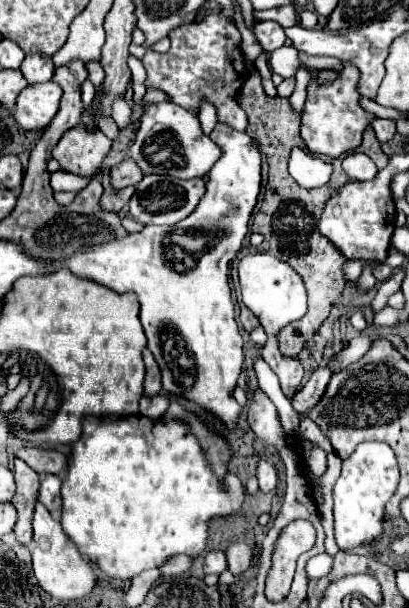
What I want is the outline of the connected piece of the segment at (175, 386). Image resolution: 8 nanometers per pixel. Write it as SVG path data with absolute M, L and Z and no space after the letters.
M216 123L210 139L222 149L222 157L208 173L206 193L194 213L170 227L152 225L144 227L140 233L124 237L124 241L112 241L108 245L98 245L96 249L82 249L76 253L76 257L62 261L62 267L68 267L78 277L88 277L114 291L134 291L140 299L140 321L148 337L148 349L152 351L162 371L162 393L178 395L198 403L204 411L220 419L228 431L236 431L242 407L236 403L232 393L238 385L238 377L244 365L244 343L234 321L228 267L242 249L242 241L248 233L248 221L260 193L262 153L258 141L252 139L246 131L234 131L222 123Z

